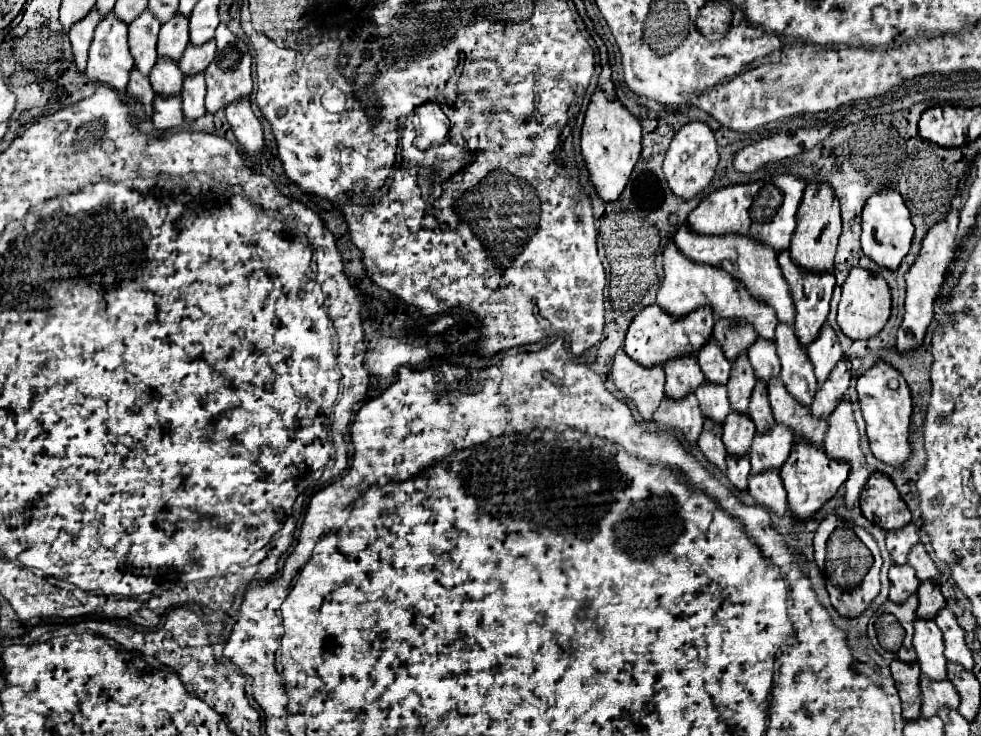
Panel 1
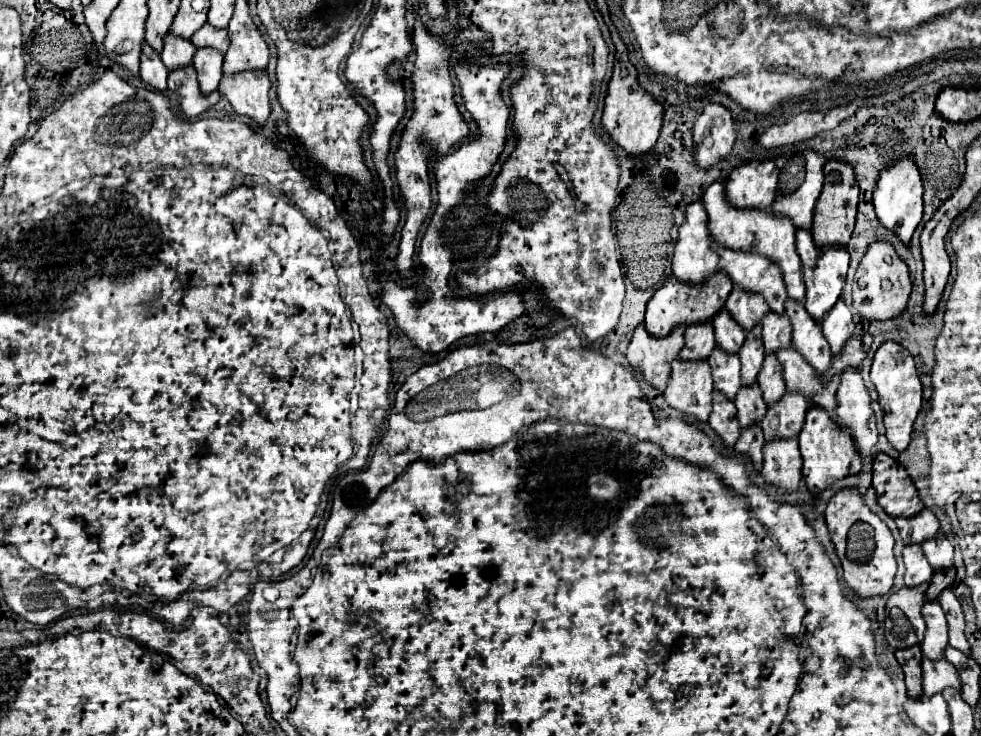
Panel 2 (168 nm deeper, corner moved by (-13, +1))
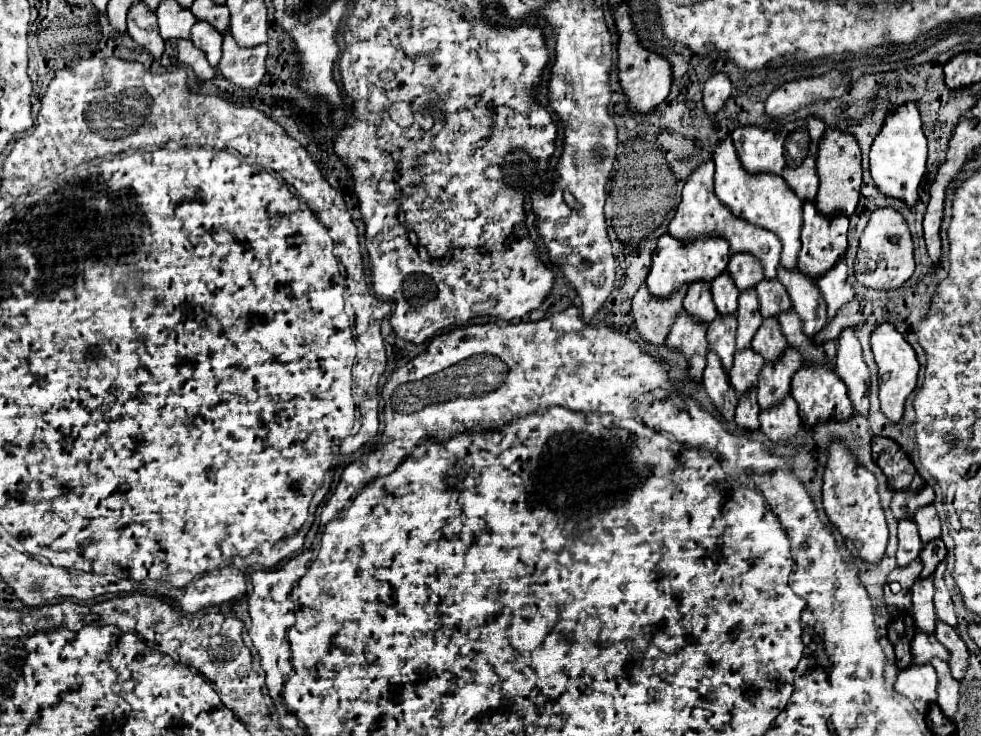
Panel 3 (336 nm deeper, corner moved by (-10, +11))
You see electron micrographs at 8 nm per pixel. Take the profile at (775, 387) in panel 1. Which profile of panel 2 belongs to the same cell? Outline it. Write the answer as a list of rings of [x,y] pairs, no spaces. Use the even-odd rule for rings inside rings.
[[[782,349],[776,353],[782,369],[788,393],[802,393],[810,405],[816,405],[830,415],[836,413],[836,391],[824,391],[818,375],[808,367],[796,349]]]

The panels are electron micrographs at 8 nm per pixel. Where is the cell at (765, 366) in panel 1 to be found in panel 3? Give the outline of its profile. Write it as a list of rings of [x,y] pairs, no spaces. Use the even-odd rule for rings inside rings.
[[[773,279],[773,281],[759,281],[755,285],[757,295],[759,295],[759,303],[761,303],[761,315],[763,317],[775,317],[781,311],[791,309],[791,301],[789,301],[789,293],[783,289],[781,281]]]

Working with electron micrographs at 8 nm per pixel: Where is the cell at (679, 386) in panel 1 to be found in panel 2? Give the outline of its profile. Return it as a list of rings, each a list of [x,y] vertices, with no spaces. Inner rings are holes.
[[[712,323],[688,327],[684,333],[684,339],[686,339],[686,343],[680,351],[680,359],[684,359],[684,361],[706,361],[708,355],[716,347]]]

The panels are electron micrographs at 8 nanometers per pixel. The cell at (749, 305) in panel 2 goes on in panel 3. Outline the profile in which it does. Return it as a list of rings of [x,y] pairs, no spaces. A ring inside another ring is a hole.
[[[733,253],[727,265],[727,271],[731,273],[737,289],[741,291],[755,287],[763,279],[761,263],[749,253]]]

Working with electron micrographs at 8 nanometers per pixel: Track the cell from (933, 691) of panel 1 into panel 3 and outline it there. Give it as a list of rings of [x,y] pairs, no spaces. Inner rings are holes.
[[[917,631],[911,641],[911,655],[917,663],[929,663],[933,657],[949,661],[949,651],[935,639],[935,635],[921,631]]]

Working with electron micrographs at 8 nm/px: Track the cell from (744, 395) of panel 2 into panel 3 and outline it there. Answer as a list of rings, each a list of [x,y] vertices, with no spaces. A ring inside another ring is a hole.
[[[741,349],[735,353],[733,367],[729,369],[729,381],[735,387],[737,395],[749,391],[757,383],[763,363],[763,357],[753,349]]]

